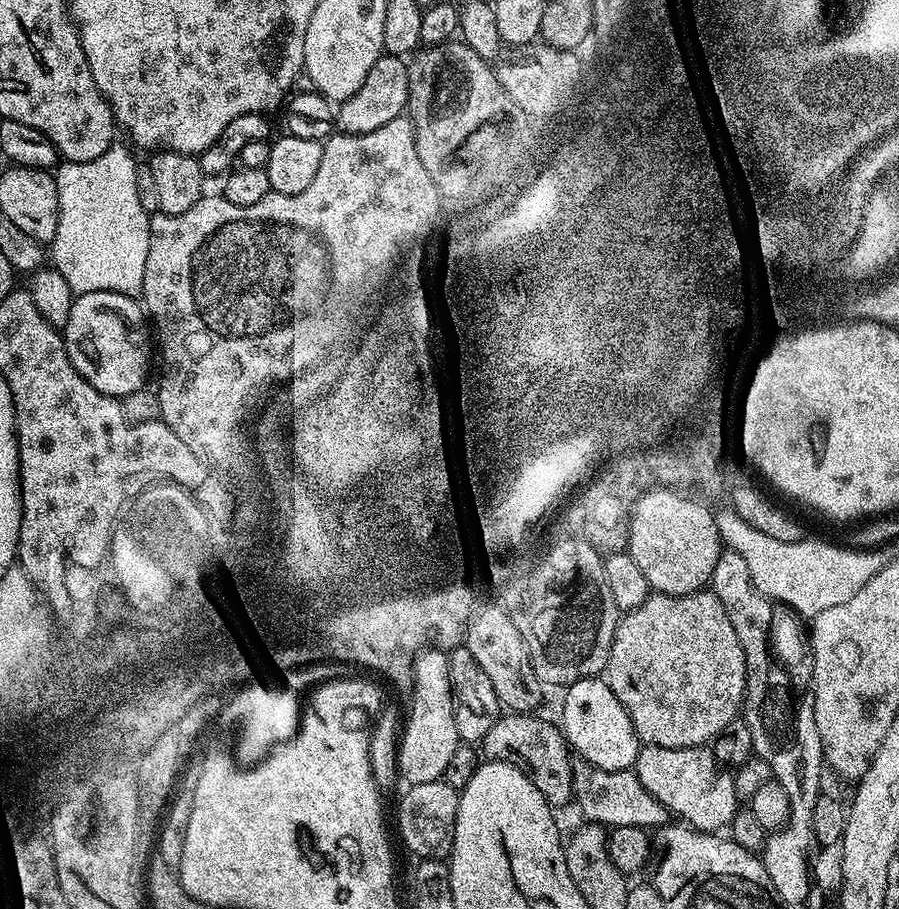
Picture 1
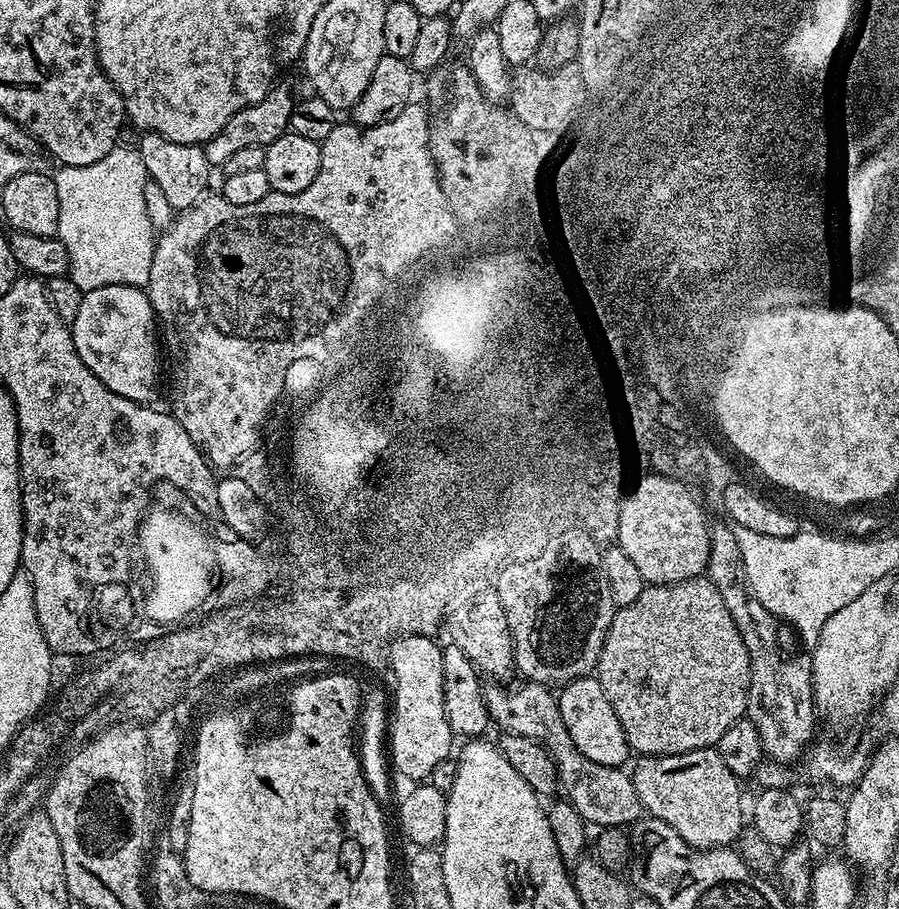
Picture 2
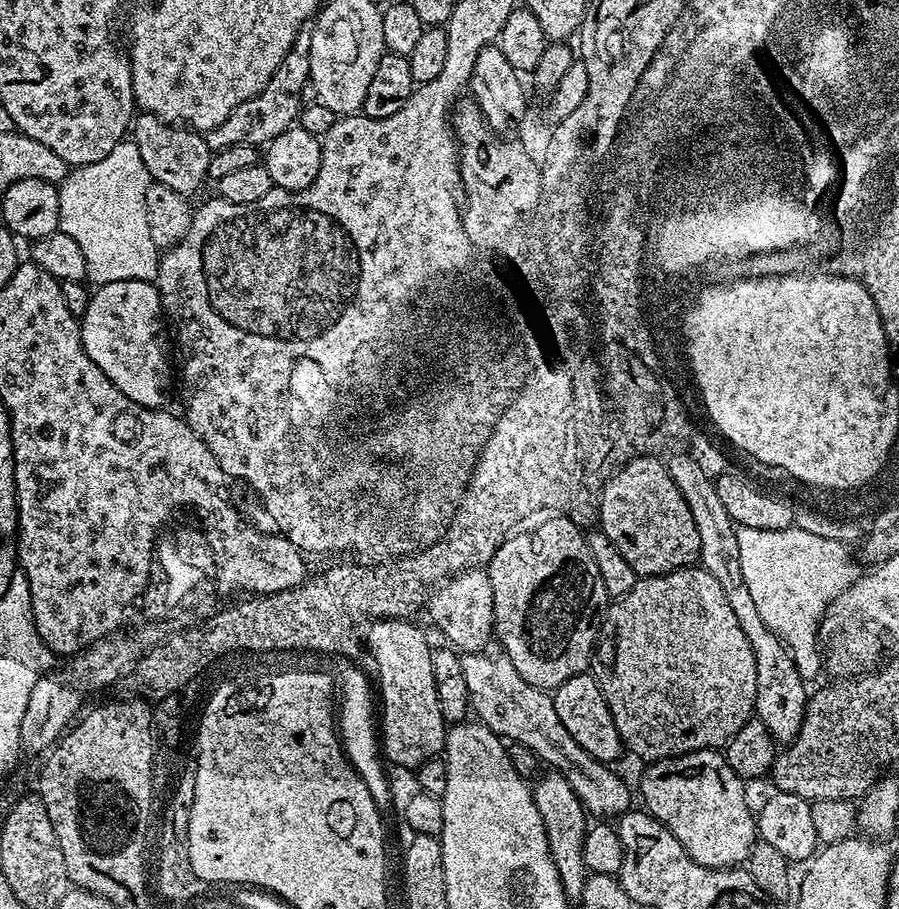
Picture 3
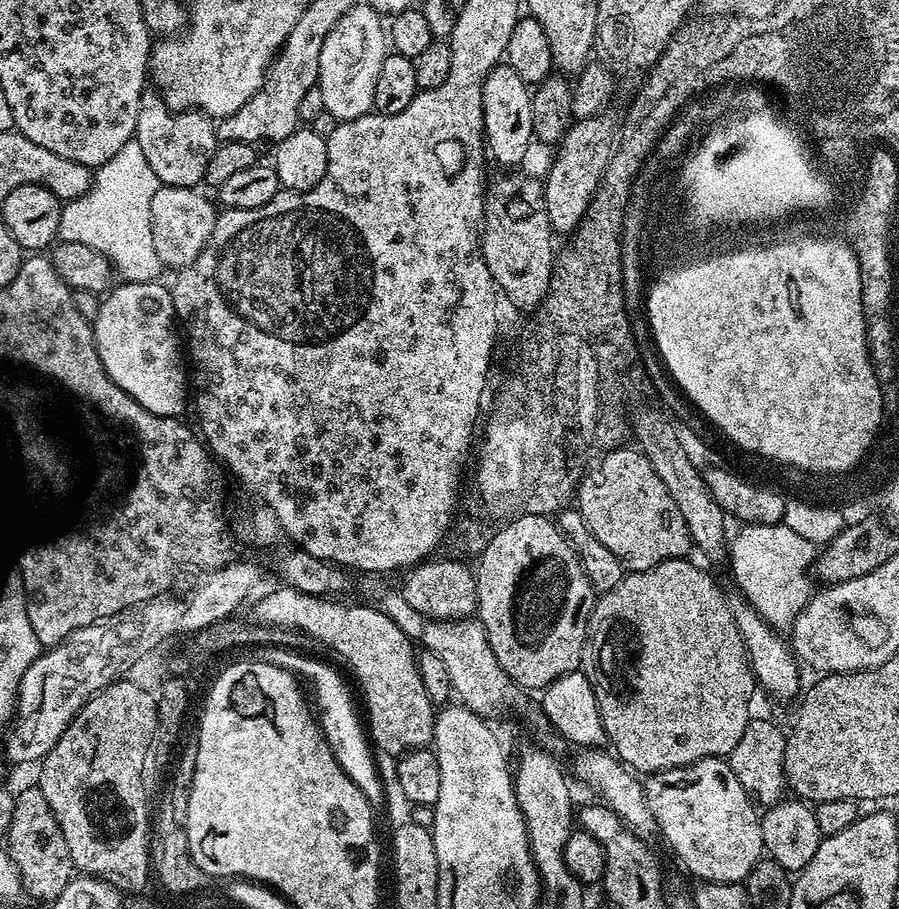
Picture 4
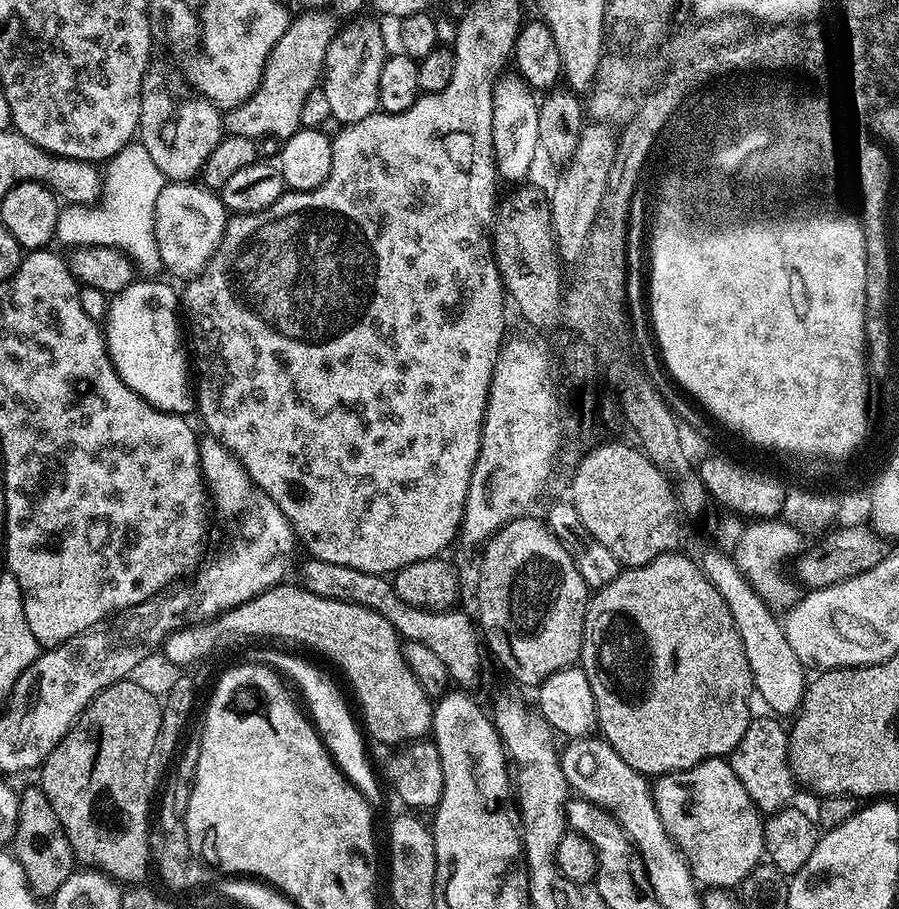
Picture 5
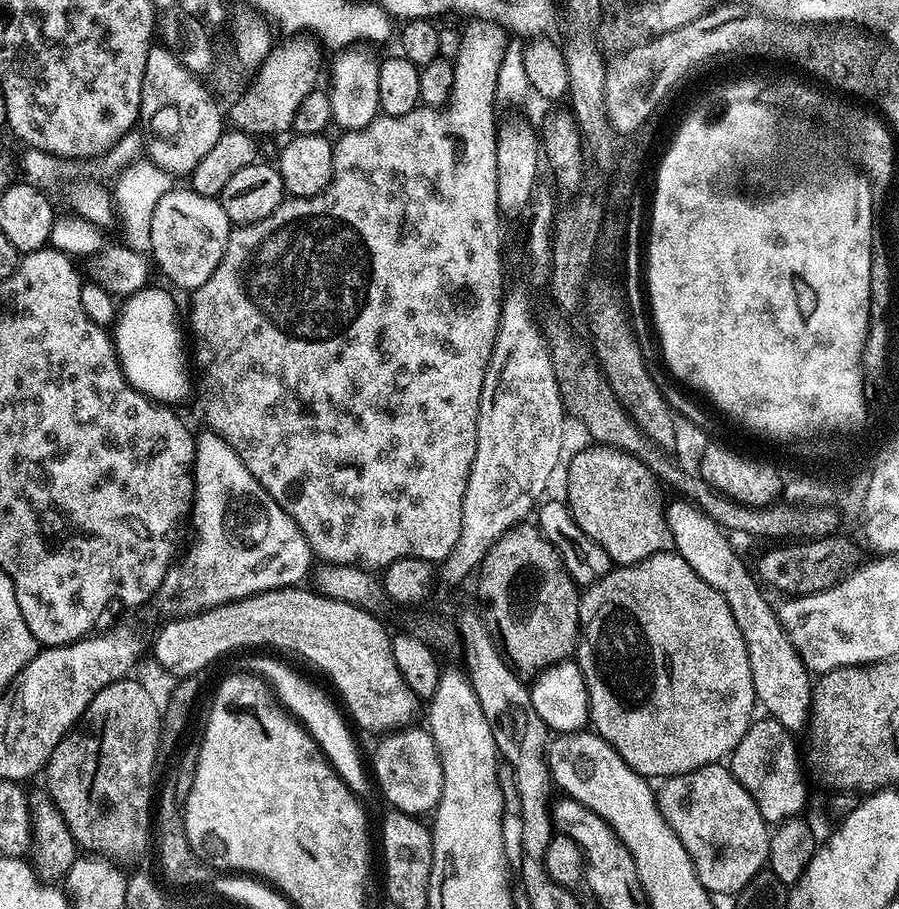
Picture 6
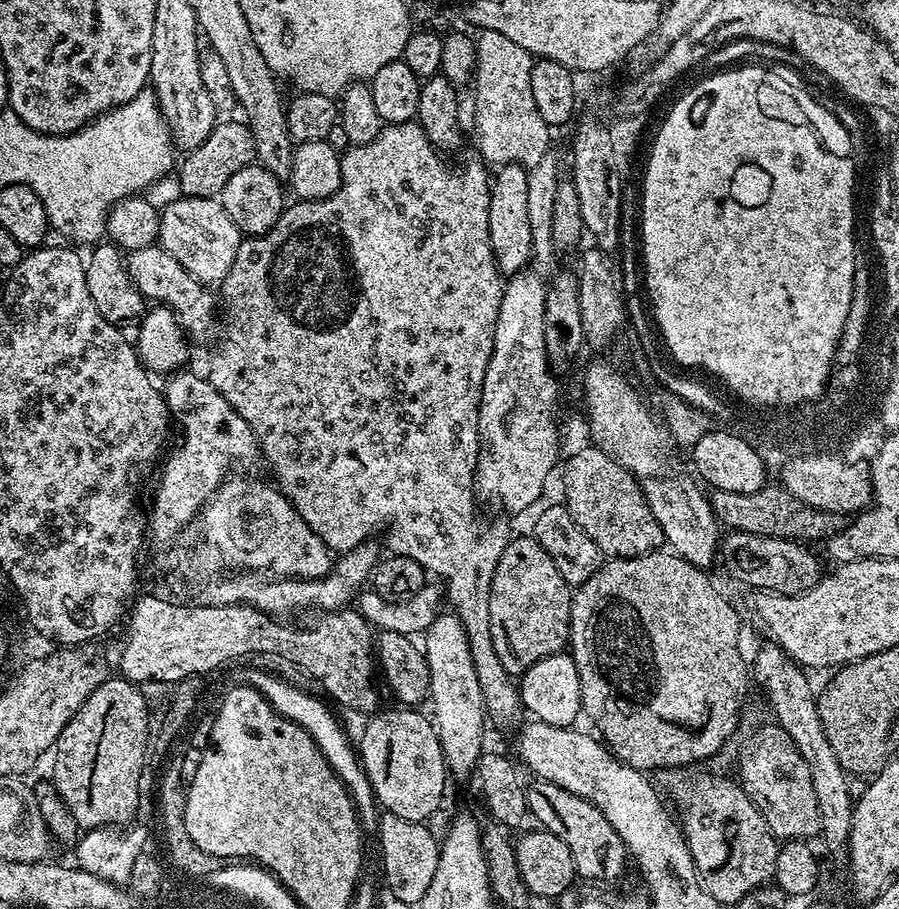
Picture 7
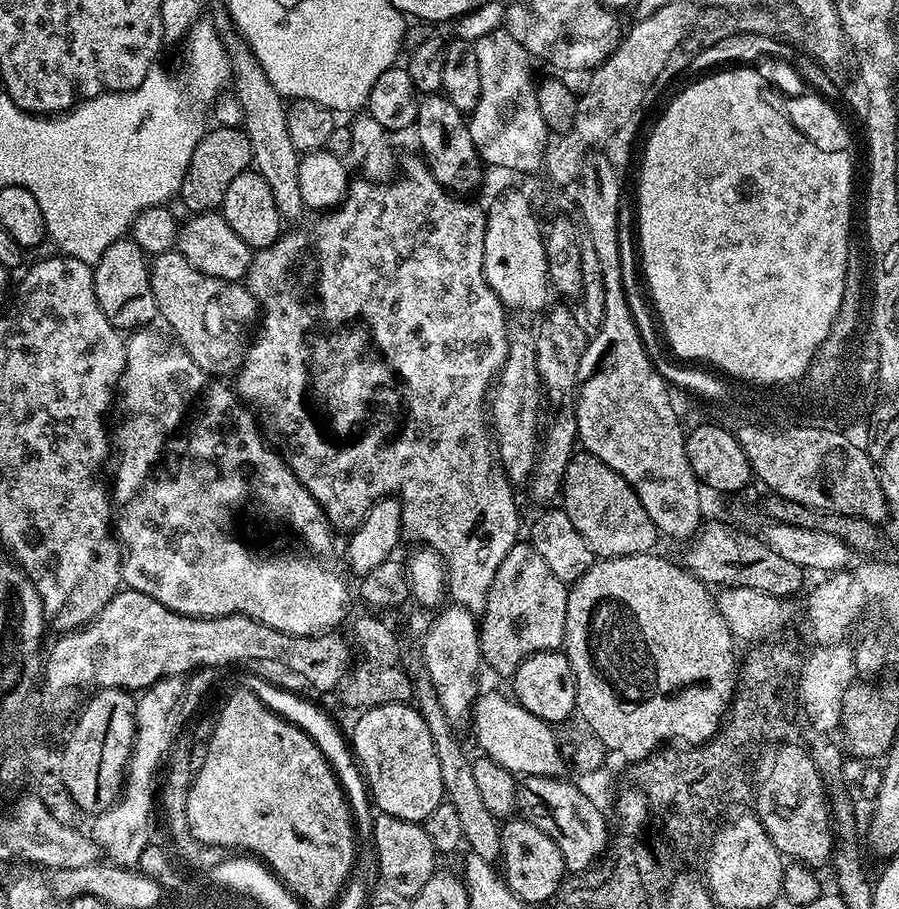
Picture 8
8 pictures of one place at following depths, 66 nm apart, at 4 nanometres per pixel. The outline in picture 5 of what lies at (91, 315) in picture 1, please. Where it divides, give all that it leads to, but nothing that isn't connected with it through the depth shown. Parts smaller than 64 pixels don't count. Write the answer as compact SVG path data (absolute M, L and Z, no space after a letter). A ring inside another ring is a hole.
M140 278L133 282L128 288L115 293L111 297L108 305L106 317L106 339L108 341L108 356L112 360L112 365L116 367L116 372L122 378L122 382L126 382L126 386L130 386L130 390L134 390L134 394L138 394L148 404L153 404L159 412L170 412L173 414L188 414L188 411L193 411L194 396L188 393L188 372L184 369L184 348L180 345L180 324L182 328L182 320L176 317L176 308L178 312L178 292L171 288L168 284L163 284L162 281L156 280L160 278Z

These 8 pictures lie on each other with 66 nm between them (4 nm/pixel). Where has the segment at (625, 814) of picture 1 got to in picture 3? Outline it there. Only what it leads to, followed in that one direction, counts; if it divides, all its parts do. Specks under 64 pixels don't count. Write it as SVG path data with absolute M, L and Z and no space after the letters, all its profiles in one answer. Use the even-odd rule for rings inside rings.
M481 650L461 659L462 678L466 678L468 703L475 719L497 736L512 744L526 746L535 752L537 761L548 763L553 772L560 773L570 784L574 794L580 799L585 813L592 818L619 818L629 811L632 796L624 785L624 780L603 760L596 760L562 726L558 710L552 696L545 689L530 686L518 670L509 662L507 656L487 656ZM508 739L508 740L507 740ZM612 816L612 817L608 817Z

